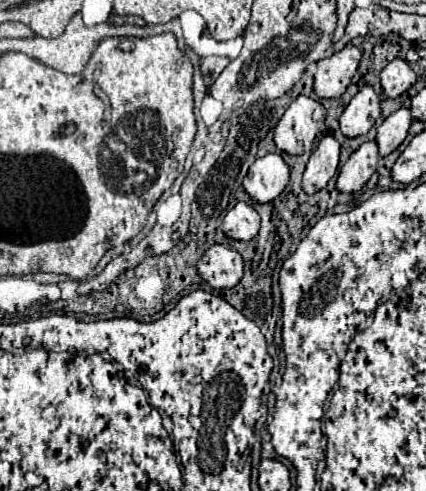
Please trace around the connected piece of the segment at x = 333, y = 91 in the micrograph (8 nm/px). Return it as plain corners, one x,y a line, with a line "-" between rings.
345,45
341,51
317,63
315,71
315,95
317,97
341,97
351,83
361,61
361,51
355,45

